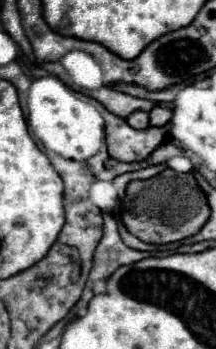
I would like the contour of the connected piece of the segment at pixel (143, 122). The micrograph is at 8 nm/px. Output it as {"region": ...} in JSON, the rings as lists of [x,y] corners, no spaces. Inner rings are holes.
{"region":[[[137,110],[135,114],[131,114],[131,116],[127,118],[127,124],[133,126],[135,130],[147,130],[147,128],[149,128],[149,114]]]}

